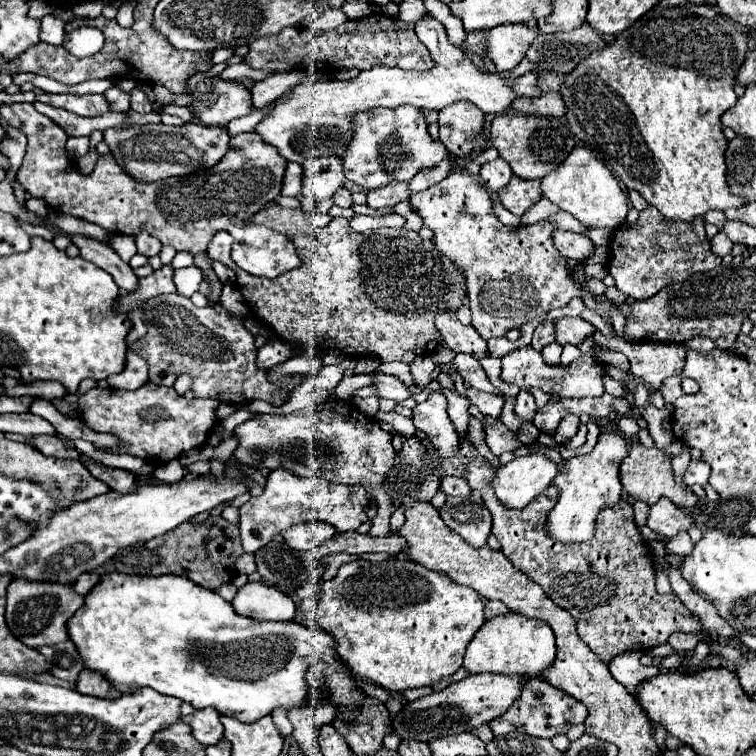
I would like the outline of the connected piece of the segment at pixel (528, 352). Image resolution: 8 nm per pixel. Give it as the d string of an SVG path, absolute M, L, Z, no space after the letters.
M520 347L516 351L510 351L508 355L502 357L502 379L506 383L514 383L520 389L532 389L532 387L542 387L548 395L556 393L560 397L600 397L604 393L602 389L602 365L592 357L584 355L578 361L570 363L568 367L562 365L546 365L542 355L532 347Z

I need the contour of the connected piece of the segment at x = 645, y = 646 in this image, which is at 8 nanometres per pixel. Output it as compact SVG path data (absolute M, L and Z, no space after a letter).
M480 455L472 457L466 465L468 485L480 491L488 511L492 513L492 535L500 541L504 555L516 569L542 585L556 605L574 615L580 639L604 663L624 651L648 651L656 645L664 645L668 637L678 631L698 635L698 639L708 643L712 651L718 651L718 643L702 631L698 617L688 611L674 593L662 597L656 591L654 555L650 543L638 531L632 505L626 499L620 499L614 507L608 507L598 515L592 539L586 543L560 543L546 535L544 529L546 515L558 501L558 487L550 485L548 491L542 491L542 495L530 503L530 507L506 509L488 485L494 473L496 469Z

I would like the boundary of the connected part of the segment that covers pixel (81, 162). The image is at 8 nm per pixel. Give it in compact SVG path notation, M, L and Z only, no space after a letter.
M88 149L88 153L86 153L86 155L82 155L82 157L76 161L76 165L78 165L80 173L84 173L84 175L92 173L92 169L94 169L94 165L96 165L98 157L100 157L100 153L98 153L96 149Z

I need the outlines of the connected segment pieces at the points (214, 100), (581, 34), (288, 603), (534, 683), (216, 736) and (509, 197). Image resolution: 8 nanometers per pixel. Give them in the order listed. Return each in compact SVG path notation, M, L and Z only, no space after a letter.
M218 75L204 77L190 93L194 117L202 125L226 127L232 119L252 111L250 91L240 81L224 81Z
M588 23L582 27L568 31L568 33L554 33L554 35L538 35L528 49L526 57L538 63L538 71L556 71L556 73L570 73L582 59L590 53L602 49L606 41L602 33L594 31Z
M246 583L240 587L232 605L240 615L258 621L290 621L296 611L294 601L286 593L264 583Z
M530 679L522 689L520 699L502 717L494 719L490 723L490 729L494 731L494 735L506 735L510 731L518 731L534 737L554 737L558 733L566 733L572 725L584 723L586 717L588 717L586 707L578 703L574 697L566 695L564 691L558 691L550 683L546 683L546 679Z
M182 705L182 721L188 723L194 731L194 739L202 745L218 743L224 737L224 727L220 723L220 713L212 707L194 709L190 705Z
M512 177L508 187L500 193L500 201L504 203L504 207L518 217L522 217L540 197L540 181L524 181L518 177Z

